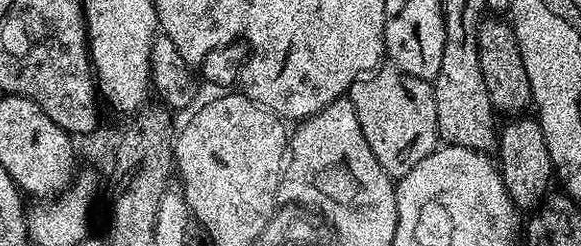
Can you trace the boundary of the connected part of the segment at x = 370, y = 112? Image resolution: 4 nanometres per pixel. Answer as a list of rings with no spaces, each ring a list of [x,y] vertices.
[[[381,67],[372,75],[359,79],[349,89],[347,100],[355,107],[355,115],[359,119],[359,127],[363,131],[363,139],[367,139],[367,147],[375,159],[379,159],[379,167],[387,171],[394,179],[401,178],[413,167],[438,148],[437,116],[435,115],[435,95],[433,86],[423,79],[415,79],[415,75],[407,75],[396,67]]]

